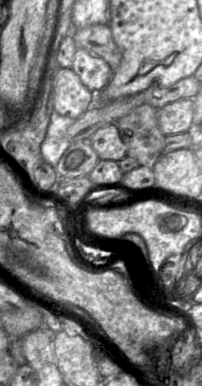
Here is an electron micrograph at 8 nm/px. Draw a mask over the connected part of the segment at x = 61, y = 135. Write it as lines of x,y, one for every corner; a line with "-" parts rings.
55,110
52,112
46,137
41,146
41,152
44,162
54,168
71,145
68,129
74,122
74,119
62,116

